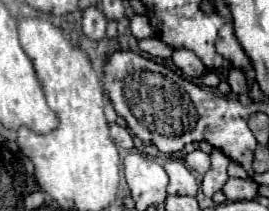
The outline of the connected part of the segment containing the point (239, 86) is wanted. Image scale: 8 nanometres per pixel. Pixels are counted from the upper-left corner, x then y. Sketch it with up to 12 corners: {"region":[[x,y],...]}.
{"region":[[230,69],[232,93],[246,93],[246,77],[240,69]]}

